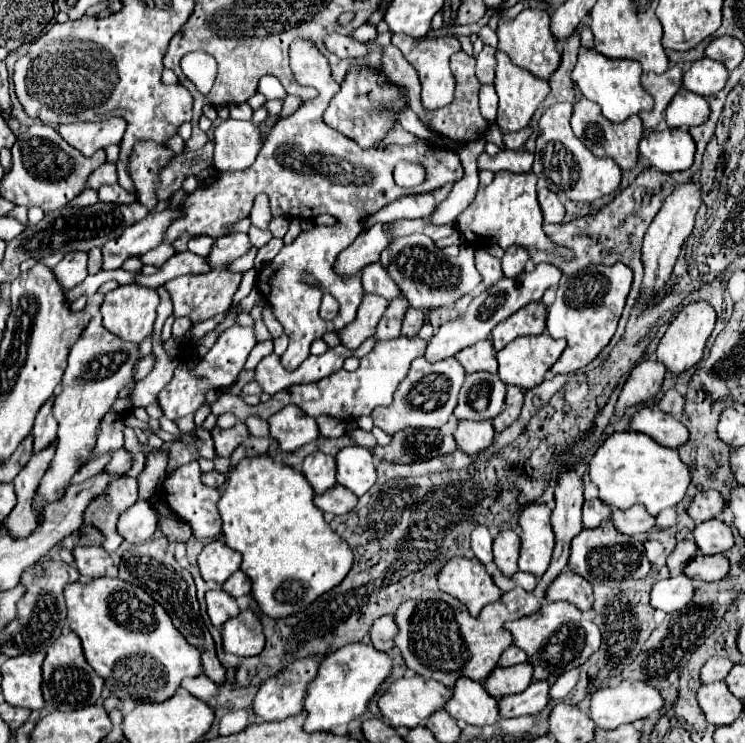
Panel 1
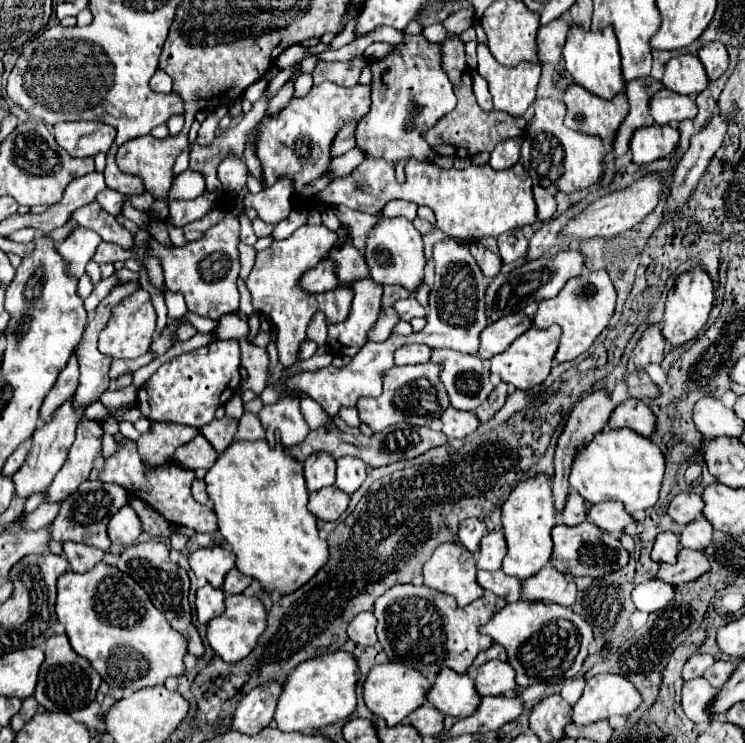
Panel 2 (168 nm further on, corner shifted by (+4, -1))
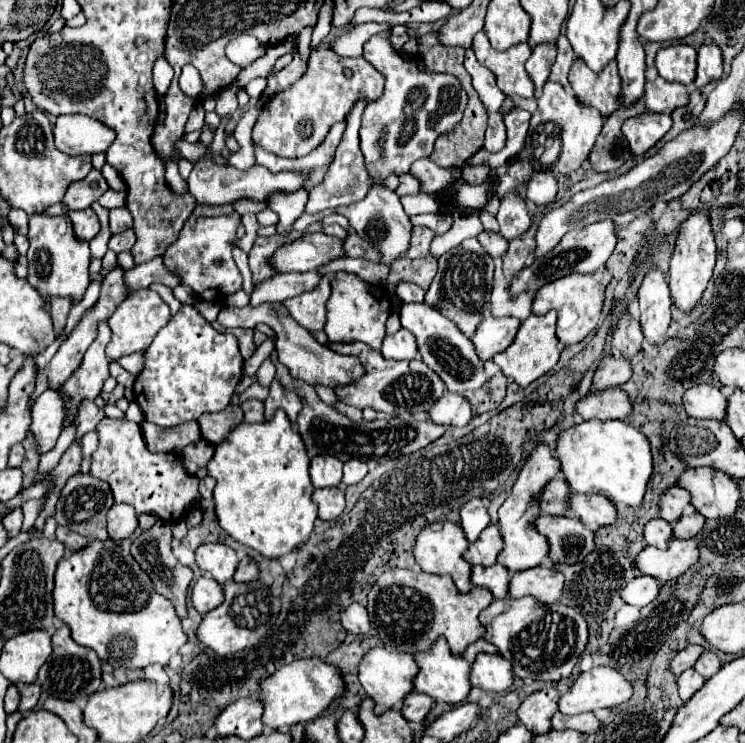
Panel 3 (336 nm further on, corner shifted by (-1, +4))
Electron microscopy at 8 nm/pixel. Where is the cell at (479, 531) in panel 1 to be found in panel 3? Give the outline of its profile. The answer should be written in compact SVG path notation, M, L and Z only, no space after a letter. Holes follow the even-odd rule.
M479 497L469 499L461 509L461 527L467 535L467 541L473 543L487 525L489 525L489 513L485 509L483 499Z

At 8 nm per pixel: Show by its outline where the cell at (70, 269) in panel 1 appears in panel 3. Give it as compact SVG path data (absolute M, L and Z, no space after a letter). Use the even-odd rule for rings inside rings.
M83 209L83 211L71 211L69 213L73 221L73 229L77 239L81 241L91 241L99 233L99 219L93 209Z

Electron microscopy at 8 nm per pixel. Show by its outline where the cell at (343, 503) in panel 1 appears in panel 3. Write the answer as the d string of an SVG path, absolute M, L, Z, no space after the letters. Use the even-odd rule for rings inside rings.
M337 487L315 489L313 501L319 505L319 519L323 519L323 521L337 519L345 509L345 495Z

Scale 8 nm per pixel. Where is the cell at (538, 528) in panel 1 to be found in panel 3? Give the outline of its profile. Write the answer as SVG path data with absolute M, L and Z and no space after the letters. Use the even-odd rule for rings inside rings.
M545 443L537 445L531 451L531 455L527 457L527 461L513 485L511 495L499 507L499 529L503 535L503 549L497 555L497 563L501 563L505 569L509 569L509 573L537 567L547 557L547 551L549 551L547 539L543 539L543 535L539 535L535 531L533 521L535 521L535 515L539 513L539 491L545 487L545 483L549 483L555 477L557 471L559 471L559 463L555 463L551 449Z

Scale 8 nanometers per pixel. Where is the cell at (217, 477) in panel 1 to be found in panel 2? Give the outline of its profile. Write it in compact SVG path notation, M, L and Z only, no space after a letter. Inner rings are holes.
M196 478L191 487L192 496L200 502L206 504L208 502L208 494L206 494L206 484L203 479Z

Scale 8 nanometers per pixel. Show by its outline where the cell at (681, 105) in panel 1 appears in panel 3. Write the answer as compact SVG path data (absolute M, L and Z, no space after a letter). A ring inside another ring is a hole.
M663 77L645 83L643 103L651 113L671 113L675 107L687 105L687 89L679 83L669 83Z

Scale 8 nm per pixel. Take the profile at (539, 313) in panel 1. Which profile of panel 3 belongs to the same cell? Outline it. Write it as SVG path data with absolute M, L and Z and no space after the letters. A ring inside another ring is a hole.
M513 317L483 319L471 337L471 343L473 343L479 359L481 361L493 359L495 353L501 353L505 347L509 347L517 335L519 323L521 321L513 319Z

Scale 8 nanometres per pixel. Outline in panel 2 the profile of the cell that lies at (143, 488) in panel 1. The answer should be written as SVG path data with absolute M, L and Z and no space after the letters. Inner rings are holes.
M152 424L152 428L140 436L138 452L150 466L162 466L172 460L178 446L190 442L198 428L186 428L186 424Z

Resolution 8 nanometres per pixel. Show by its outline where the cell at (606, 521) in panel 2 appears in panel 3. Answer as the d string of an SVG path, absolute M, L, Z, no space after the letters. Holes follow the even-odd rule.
M571 493L569 511L577 515L591 531L597 531L599 527L617 521L617 509L611 505L611 501L603 499L603 495Z

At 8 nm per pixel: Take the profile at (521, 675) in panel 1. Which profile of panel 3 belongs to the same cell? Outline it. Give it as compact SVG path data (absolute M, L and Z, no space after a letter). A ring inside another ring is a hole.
M479 653L475 657L475 663L471 665L471 685L481 687L485 691L505 691L513 683L513 671L511 663L503 659L501 655L487 655Z

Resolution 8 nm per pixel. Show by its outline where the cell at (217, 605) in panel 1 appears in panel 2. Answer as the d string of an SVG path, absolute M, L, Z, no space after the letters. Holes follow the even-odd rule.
M206 584L204 588L198 588L196 592L196 612L198 620L208 624L212 618L222 616L224 612L224 592L220 588L212 588Z

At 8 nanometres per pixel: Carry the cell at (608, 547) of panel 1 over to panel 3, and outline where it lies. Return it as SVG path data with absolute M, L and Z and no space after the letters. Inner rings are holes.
M537 515L535 529L549 541L549 559L553 563L577 563L593 551L593 531L583 527L575 517Z

